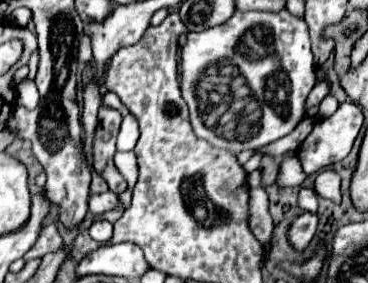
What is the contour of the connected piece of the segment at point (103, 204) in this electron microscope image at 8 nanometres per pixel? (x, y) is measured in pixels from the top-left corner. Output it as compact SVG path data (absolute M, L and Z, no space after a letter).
M106 191L106 193L90 193L88 197L88 211L92 211L94 215L98 213L106 213L110 209L114 209L118 205L118 195L114 195L112 191Z

